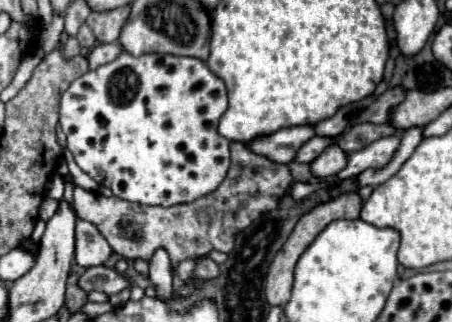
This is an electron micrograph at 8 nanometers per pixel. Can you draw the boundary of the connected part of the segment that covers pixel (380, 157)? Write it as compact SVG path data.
M390 135L366 145L362 151L348 153L348 165L338 173L338 179L344 181L350 177L356 177L370 167L384 167L390 161L390 155L394 155L394 151L398 149L398 143L400 143L400 137Z

